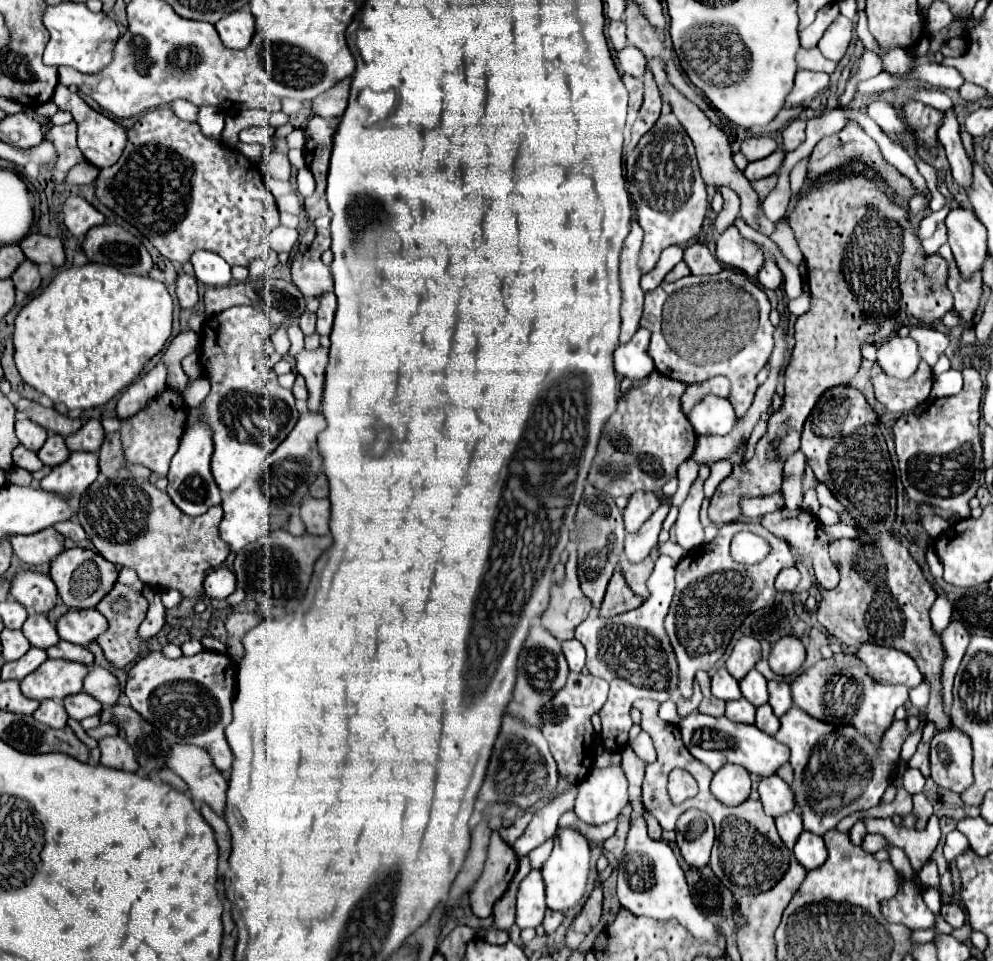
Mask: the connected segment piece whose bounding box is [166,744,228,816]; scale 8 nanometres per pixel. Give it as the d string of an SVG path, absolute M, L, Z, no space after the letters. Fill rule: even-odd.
M172 744L166 766L188 784L194 800L210 804L214 812L222 816L228 782L212 764L212 758L206 750L190 744Z

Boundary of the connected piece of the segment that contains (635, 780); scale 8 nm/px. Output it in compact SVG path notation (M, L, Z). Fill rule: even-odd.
M622 752L622 770L628 778L628 794L630 794L630 804L632 804L631 818L640 818L645 812L642 802L640 802L644 766L646 764L634 752Z

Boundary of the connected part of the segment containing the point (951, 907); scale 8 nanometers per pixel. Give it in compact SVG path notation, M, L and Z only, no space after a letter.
M944 904L942 906L942 916L944 920L952 926L952 928L962 928L966 916L964 916L964 910L958 906L958 904Z

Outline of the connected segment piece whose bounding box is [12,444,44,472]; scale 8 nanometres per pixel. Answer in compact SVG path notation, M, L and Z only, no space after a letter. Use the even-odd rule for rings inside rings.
M22 444L12 452L12 458L14 458L14 464L18 468L24 468L28 472L36 472L36 470L42 470L42 462L40 458L36 456L36 452L30 452L28 448L22 448Z

